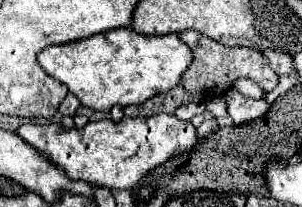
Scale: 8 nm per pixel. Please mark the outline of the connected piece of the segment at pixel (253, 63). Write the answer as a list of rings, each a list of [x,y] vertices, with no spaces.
[[[181,31],[179,37],[193,51],[193,65],[189,65],[187,71],[181,75],[179,85],[175,85],[171,91],[167,91],[163,95],[155,95],[151,99],[147,99],[141,105],[125,107],[125,116],[151,117],[151,115],[157,115],[157,113],[173,115],[179,105],[185,105],[185,103],[203,103],[207,99],[211,101],[213,97],[223,95],[225,91],[231,89],[233,81],[237,81],[239,77],[247,77],[251,81],[255,81],[265,93],[273,91],[277,87],[277,75],[269,69],[267,59],[257,49],[249,49],[249,47],[225,47],[225,45],[221,45],[221,43],[201,35],[197,31]]]

